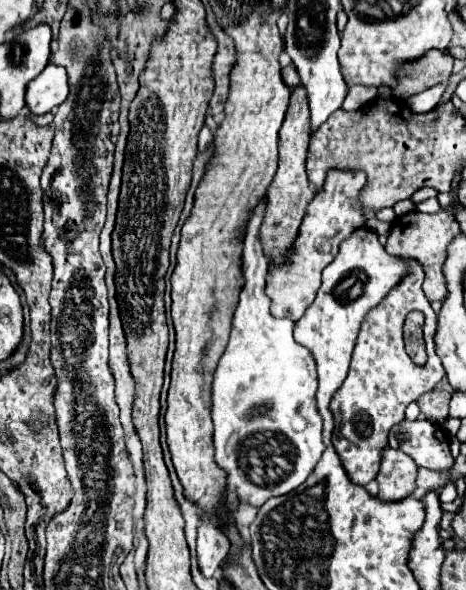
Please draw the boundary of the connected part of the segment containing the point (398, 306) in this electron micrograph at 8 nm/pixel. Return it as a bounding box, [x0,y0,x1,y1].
[331,258,445,486]

